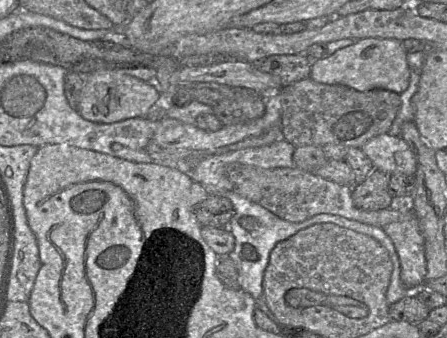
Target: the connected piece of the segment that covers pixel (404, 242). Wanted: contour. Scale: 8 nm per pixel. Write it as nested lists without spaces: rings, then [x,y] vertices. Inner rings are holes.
[[[414,212],[412,219],[383,227],[394,243],[400,260],[400,277],[410,292],[420,289],[426,281],[425,241]]]

